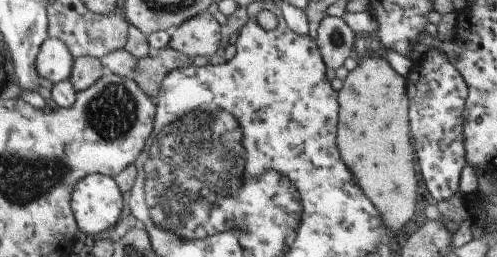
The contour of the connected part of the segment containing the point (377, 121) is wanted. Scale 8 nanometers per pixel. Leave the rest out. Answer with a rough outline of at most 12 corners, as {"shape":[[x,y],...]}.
{"shape":[[365,56],[338,145],[388,240],[416,215],[409,80]]}

